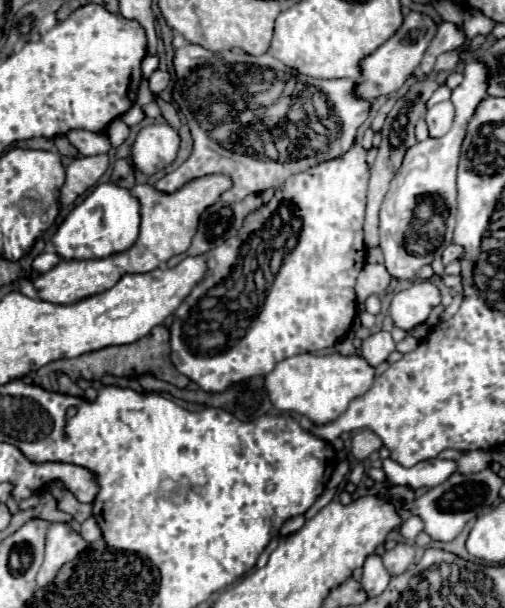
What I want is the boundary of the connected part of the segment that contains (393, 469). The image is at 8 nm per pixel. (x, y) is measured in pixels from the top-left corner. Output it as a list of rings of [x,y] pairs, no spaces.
[[[388,458],[382,462],[382,470],[390,484],[408,486],[412,490],[418,490],[418,488],[434,488],[442,484],[450,474],[456,472],[456,462],[432,458],[426,462],[418,462],[418,466],[404,468],[398,462]]]

